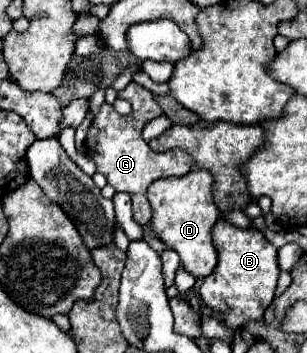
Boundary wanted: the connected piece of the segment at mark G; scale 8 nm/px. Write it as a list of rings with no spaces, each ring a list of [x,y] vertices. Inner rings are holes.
[[[129,83],[123,91],[117,93],[117,99],[125,99],[131,103],[133,111],[129,115],[119,115],[111,103],[103,103],[99,111],[93,117],[93,123],[87,131],[85,139],[85,153],[93,159],[97,165],[97,171],[103,173],[109,181],[109,185],[119,193],[129,193],[133,201],[133,219],[139,225],[147,225],[151,221],[151,205],[147,203],[147,187],[163,177],[173,175],[187,175],[193,167],[193,159],[185,151],[165,151],[157,153],[153,151],[147,141],[141,137],[141,131],[149,119],[155,119],[163,115],[161,107],[157,105],[151,91],[137,83]]]

